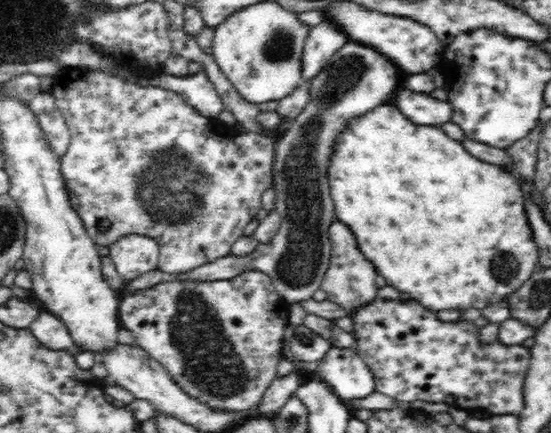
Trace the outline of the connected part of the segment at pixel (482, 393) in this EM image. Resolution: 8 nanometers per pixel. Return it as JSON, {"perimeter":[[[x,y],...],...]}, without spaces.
{"perimeter":[[[374,299],[373,302],[366,303],[365,306],[359,307],[354,311],[352,316],[355,322],[355,334],[357,334],[357,352],[360,357],[367,363],[368,368],[372,371],[375,382],[375,391],[389,396],[392,400],[399,400],[400,402],[407,402],[408,404],[415,401],[425,401],[429,403],[446,403],[449,406],[455,406],[456,409],[463,410],[468,413],[479,411],[485,413],[486,416],[501,414],[521,414],[523,410],[523,378],[527,372],[527,364],[530,360],[530,350],[523,345],[507,345],[499,342],[481,342],[480,328],[473,323],[473,320],[457,319],[453,322],[441,320],[436,312],[425,310],[417,300],[405,301],[391,301],[389,299]]]}

